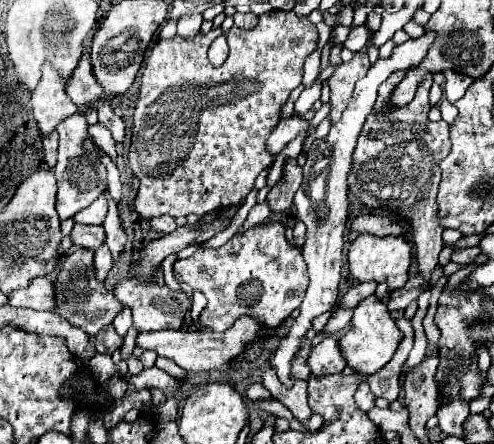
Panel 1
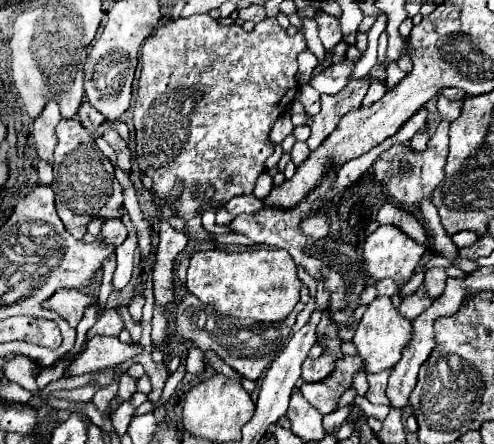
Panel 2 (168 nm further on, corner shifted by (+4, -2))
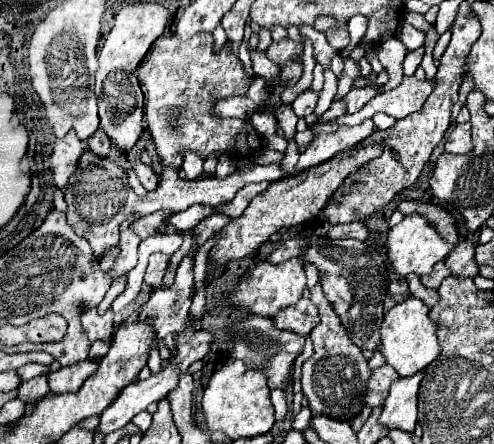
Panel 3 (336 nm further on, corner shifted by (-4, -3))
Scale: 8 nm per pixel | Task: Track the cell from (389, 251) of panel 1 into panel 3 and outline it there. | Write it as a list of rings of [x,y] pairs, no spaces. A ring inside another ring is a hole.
[[[418,214],[404,216],[404,220],[396,226],[390,228],[388,240],[386,240],[386,250],[388,250],[388,260],[396,272],[398,278],[406,278],[408,274],[430,274],[432,266],[440,260],[444,260],[452,252],[452,244],[444,242],[440,234],[430,226],[430,222]]]

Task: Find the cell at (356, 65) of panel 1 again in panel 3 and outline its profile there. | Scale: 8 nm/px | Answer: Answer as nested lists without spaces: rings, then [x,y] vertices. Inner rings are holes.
[[[364,120],[362,124],[348,126],[348,128],[338,126],[338,130],[334,130],[334,132],[320,132],[312,140],[312,144],[300,154],[296,170],[306,170],[310,166],[326,162],[332,156],[336,156],[338,152],[356,146],[360,140],[364,140],[372,132],[374,132],[374,122],[372,120]]]

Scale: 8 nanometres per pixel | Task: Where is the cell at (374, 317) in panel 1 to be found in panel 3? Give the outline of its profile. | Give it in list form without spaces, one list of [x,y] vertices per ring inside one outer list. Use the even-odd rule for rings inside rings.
[[[408,298],[402,304],[396,304],[384,314],[382,326],[380,326],[380,348],[386,362],[400,374],[400,376],[412,376],[420,370],[424,370],[438,354],[440,346],[436,340],[436,326],[428,318],[430,308],[422,304],[418,298]]]

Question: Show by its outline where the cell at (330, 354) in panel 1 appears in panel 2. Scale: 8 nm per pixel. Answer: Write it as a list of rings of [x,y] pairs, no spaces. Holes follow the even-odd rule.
[[[344,357],[336,363],[336,371],[324,379],[324,383],[304,383],[300,387],[306,401],[310,401],[320,413],[332,413],[338,409],[338,401],[352,387],[354,373],[364,371],[364,361],[356,357]]]

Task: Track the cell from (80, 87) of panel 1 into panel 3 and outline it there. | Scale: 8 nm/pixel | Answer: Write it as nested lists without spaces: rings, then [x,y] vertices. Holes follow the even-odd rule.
[[[98,128],[90,138],[88,138],[88,148],[98,154],[98,156],[108,156],[108,150],[110,150],[110,140],[106,136],[106,132],[102,128]]]

